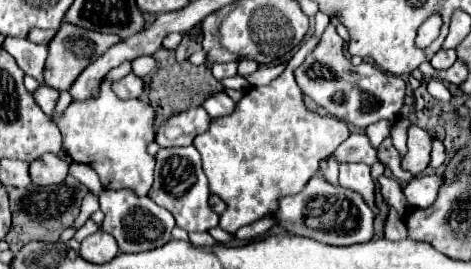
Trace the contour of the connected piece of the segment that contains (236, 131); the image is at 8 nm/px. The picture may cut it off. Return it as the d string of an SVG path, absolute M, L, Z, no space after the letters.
M318 37L304 41L282 75L266 87L248 89L236 103L232 115L212 119L208 131L194 139L194 147L202 155L202 167L210 181L210 191L228 203L228 209L220 215L218 223L228 233L236 233L240 227L276 211L280 197L300 193L316 173L320 161L334 153L350 135L344 121L310 111L296 85L294 69L300 67L318 43Z

